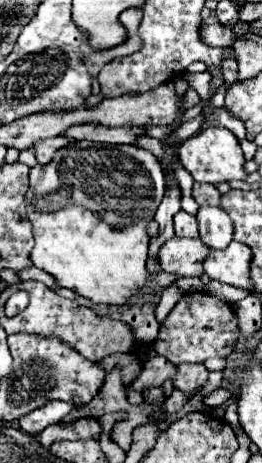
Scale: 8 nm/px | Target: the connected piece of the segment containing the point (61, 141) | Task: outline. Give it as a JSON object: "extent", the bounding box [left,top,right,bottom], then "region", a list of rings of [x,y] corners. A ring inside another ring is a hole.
{"extent":[35,135,75,163],"region":[[[59,135],[59,137],[55,137],[55,139],[43,139],[43,141],[35,143],[37,161],[39,161],[39,163],[49,163],[57,149],[61,149],[61,147],[65,147],[65,145],[73,143],[73,141],[75,141],[75,139],[67,139],[65,135]]]}

